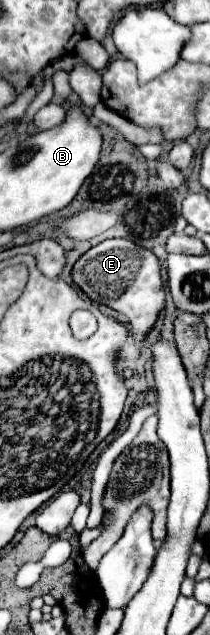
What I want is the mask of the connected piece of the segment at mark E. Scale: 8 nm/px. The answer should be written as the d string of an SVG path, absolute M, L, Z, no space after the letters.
M107 239L91 247L73 267L73 281L81 291L115 311L121 311L131 327L135 341L143 341L153 329L161 309L165 307L165 285L161 277L161 263L157 255L129 239Z

